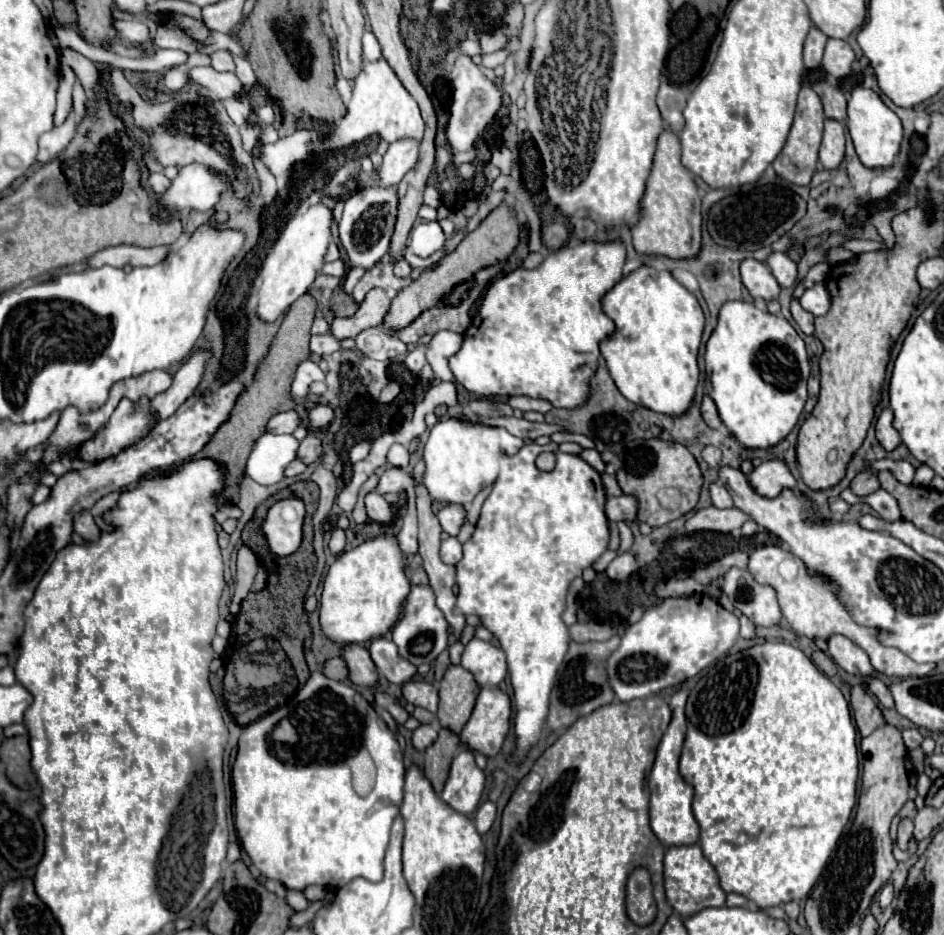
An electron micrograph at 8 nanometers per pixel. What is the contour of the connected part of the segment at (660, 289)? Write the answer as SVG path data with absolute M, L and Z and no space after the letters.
M640 266L604 296L602 308L614 320L616 334L600 342L600 352L624 398L674 418L686 414L700 380L698 348L702 344L704 312L696 296L670 272Z

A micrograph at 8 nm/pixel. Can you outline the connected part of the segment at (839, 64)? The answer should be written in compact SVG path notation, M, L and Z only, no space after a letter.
M830 38L824 50L822 68L834 76L834 78L846 78L850 74L854 62L854 52L846 40L834 40Z

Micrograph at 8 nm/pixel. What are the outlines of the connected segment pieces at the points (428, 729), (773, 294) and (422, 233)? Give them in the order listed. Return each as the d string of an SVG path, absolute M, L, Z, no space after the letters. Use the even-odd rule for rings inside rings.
M426 724L426 726L420 726L420 728L414 730L414 734L412 734L412 744L414 744L418 750L424 750L424 748L428 748L430 744L434 744L436 736L438 736L438 732L436 732L432 726Z
M748 258L740 264L740 274L742 274L742 284L748 288L754 300L758 298L764 302L778 300L780 284L776 282L776 278L772 278L772 272L768 270L766 264Z
M436 220L422 222L410 230L410 250L420 258L428 258L434 252L442 250L444 242L446 236Z

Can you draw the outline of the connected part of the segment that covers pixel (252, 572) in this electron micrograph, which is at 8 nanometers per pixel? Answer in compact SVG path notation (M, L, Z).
M242 546L238 550L238 578L236 578L236 592L232 598L234 602L242 602L246 598L254 576L256 576L256 554L248 546Z

